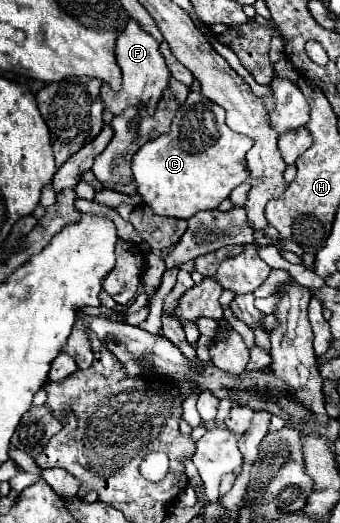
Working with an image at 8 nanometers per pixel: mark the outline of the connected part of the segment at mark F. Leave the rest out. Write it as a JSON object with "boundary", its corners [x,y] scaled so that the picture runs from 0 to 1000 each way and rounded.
{"boundary":[[[391,36],[374,44],[362,67],[344,75],[344,90],[338,90],[338,109],[344,109],[344,124],[356,128],[362,136],[362,166],[356,174],[332,178],[321,170],[321,163],[303,163],[297,166],[297,193],[309,201],[309,208],[332,220],[356,220],[374,205],[397,205],[397,201],[432,201],[438,208],[438,220],[456,216],[456,205],[474,189],[474,178],[479,170],[491,166],[491,155],[503,147],[485,117],[479,117],[479,105],[468,101],[468,82],[438,67],[426,63]]]}

